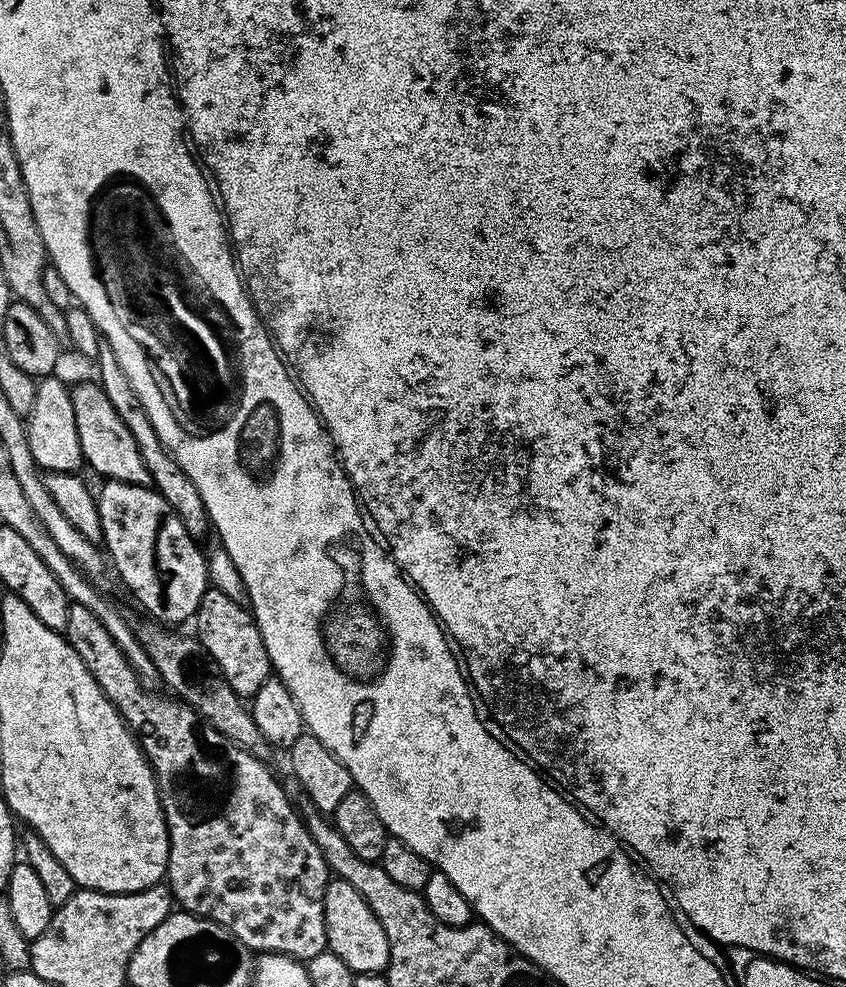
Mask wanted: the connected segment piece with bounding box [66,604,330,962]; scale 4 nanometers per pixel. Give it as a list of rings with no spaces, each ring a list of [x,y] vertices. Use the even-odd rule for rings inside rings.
[[[72,604],[66,639],[131,728],[156,775],[160,805],[168,827],[166,884],[173,901],[192,916],[221,924],[253,953],[277,952],[301,962],[322,954],[328,946],[324,895],[330,869],[322,850],[308,833],[307,823],[292,809],[287,794],[260,761],[261,757],[209,728],[198,719],[193,708],[179,699],[167,700],[164,694],[144,689],[114,638],[110,638],[106,627],[85,606]]]

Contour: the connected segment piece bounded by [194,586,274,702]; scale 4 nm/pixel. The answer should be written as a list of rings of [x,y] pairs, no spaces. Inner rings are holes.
[[[209,586],[202,594],[202,602],[198,602],[194,625],[196,624],[195,639],[199,647],[203,651],[205,648],[209,658],[216,663],[213,664],[215,671],[220,673],[230,690],[234,690],[234,694],[248,702],[258,694],[258,690],[262,690],[264,683],[273,675],[274,669],[270,654],[266,654],[266,642],[262,642],[256,617],[241,604],[230,593],[223,592],[216,586]]]

